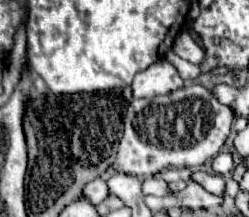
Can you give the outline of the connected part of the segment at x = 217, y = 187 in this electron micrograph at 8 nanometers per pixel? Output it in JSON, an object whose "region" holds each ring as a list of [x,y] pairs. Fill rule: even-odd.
{"region":[[[197,170],[197,172],[193,172],[193,180],[197,184],[201,184],[211,194],[223,194],[225,192],[225,178],[215,174],[215,172],[201,172],[201,170]]]}

